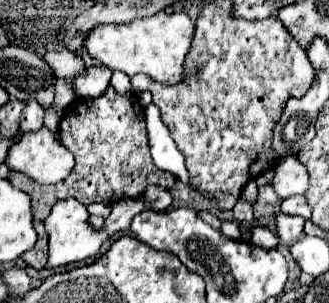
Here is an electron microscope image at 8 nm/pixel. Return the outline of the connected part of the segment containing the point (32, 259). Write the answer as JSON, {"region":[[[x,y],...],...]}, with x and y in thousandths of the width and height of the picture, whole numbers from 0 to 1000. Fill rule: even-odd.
{"region":[[[106,726],[100,739],[106,739],[106,759],[112,759],[112,772],[119,772],[119,792],[112,792],[106,818],[82,825],[64,851],[70,851],[88,878],[125,891],[125,884],[137,884],[137,871],[143,871],[143,785],[149,785],[149,779],[143,779],[137,739],[131,739],[125,726]]]}

